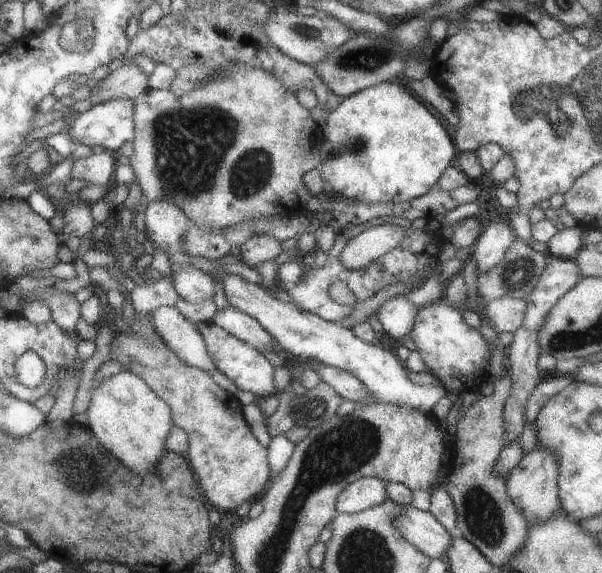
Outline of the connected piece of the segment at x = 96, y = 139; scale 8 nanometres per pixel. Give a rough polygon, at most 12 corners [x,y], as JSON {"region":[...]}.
{"region":[[112,99],[79,113],[72,141],[116,155],[133,140],[134,99]]}

